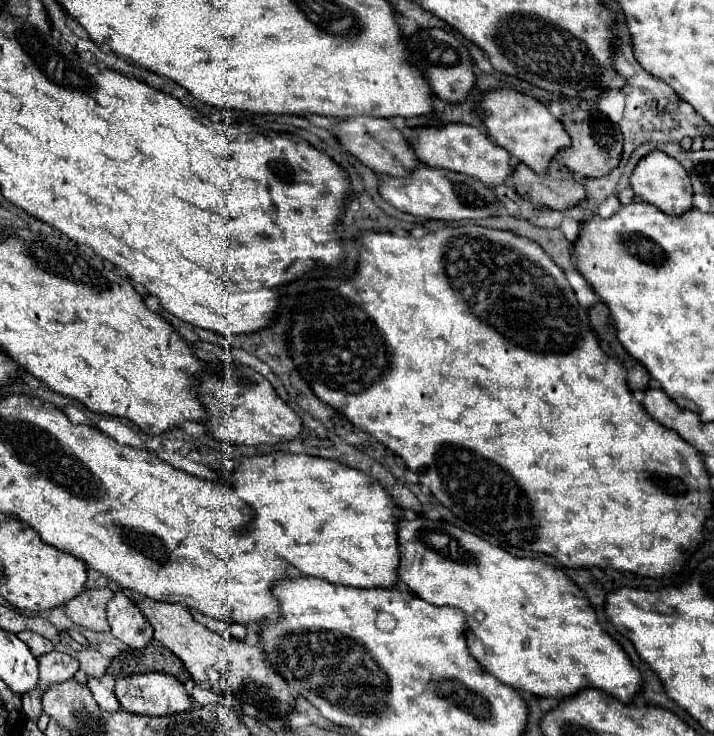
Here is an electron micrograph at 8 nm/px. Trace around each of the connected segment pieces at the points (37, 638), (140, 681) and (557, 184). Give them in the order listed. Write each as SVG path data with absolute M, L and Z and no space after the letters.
M21 631L21 633L17 633L17 637L23 639L23 643L27 643L27 647L31 649L31 653L33 653L35 657L53 651L53 643L51 643L49 639L45 639L45 637L33 633L33 631Z
M143 673L143 675L119 677L115 683L115 695L121 703L121 709L135 715L163 717L163 715L173 715L173 713L183 713L193 709L191 695L173 675L167 675L167 673Z
M557 159L555 163L551 163L545 175L537 175L527 165L521 163L517 165L513 179L523 183L523 185L521 183L517 185L517 191L521 197L531 199L535 207L563 211L563 209L577 207L587 199L585 187L575 181L573 173L567 167L563 171L563 165L559 165Z

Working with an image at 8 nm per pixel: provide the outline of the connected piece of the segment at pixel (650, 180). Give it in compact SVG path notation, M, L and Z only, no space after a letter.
M653 151L637 163L637 167L631 175L631 187L635 189L635 193L639 197L643 197L647 203L659 207L667 215L683 215L685 211L693 209L693 187L691 187L689 173L677 159L673 159L661 151Z

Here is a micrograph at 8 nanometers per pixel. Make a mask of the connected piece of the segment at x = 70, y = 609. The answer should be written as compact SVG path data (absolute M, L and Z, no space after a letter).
M85 589L81 595L73 597L65 605L67 617L91 631L109 631L109 623L105 619L105 605L111 599L111 589Z

